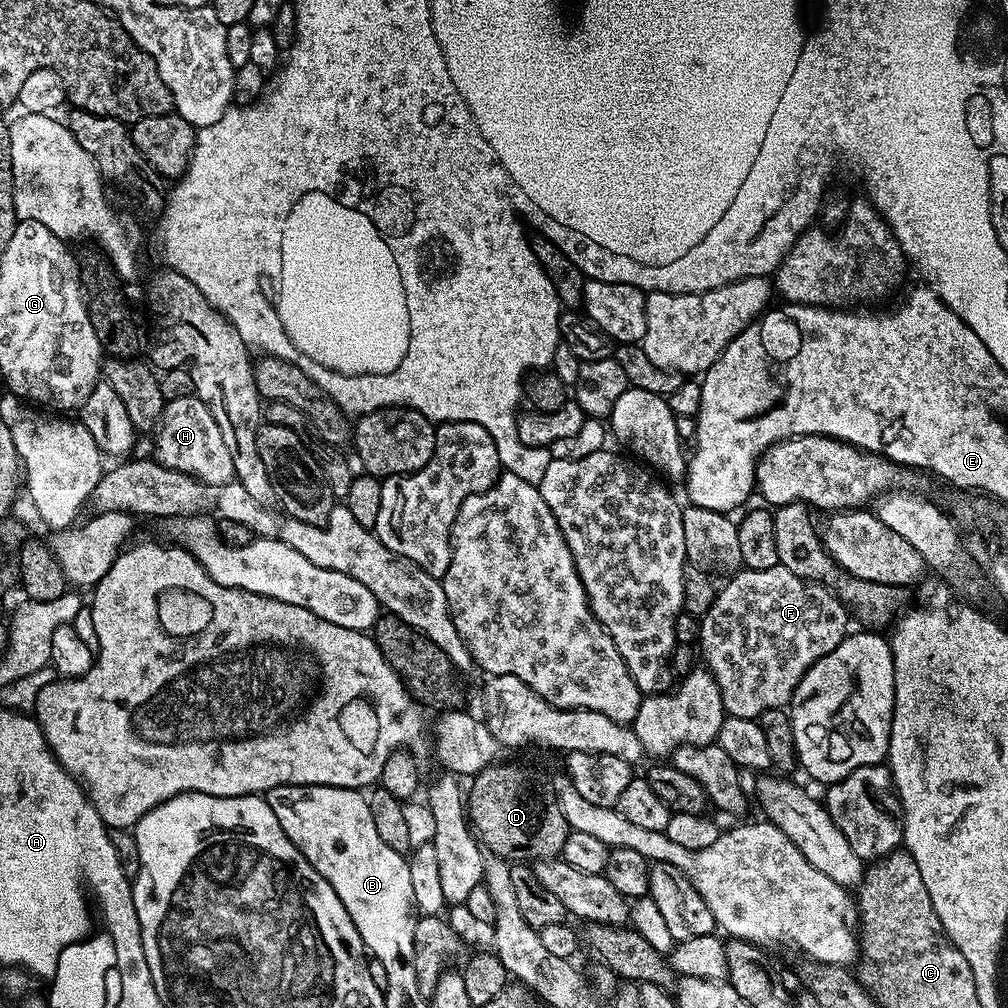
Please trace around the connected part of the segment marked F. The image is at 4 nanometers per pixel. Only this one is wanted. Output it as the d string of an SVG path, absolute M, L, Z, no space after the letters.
M780 563L775 564L770 570L750 570L749 568L744 568L736 572L727 582L729 584L725 588L723 585L717 591L714 606L710 606L708 613L700 620L698 648L702 653L703 663L706 665L708 671L714 674L714 678L718 682L718 688L722 690L722 702L724 703L725 713L729 716L754 720L766 710L774 710L775 708L787 709L791 705L792 696L796 693L796 687L802 682L804 675L823 656L835 650L842 643L845 636L849 635L850 627L848 628L848 620L850 621L850 612L845 605L841 604L839 596L829 591L825 585L798 578L798 574L786 570Z

